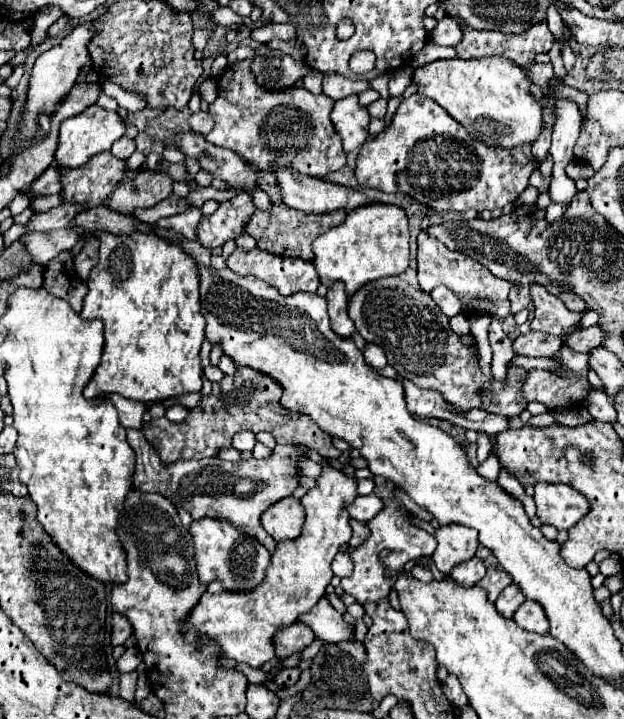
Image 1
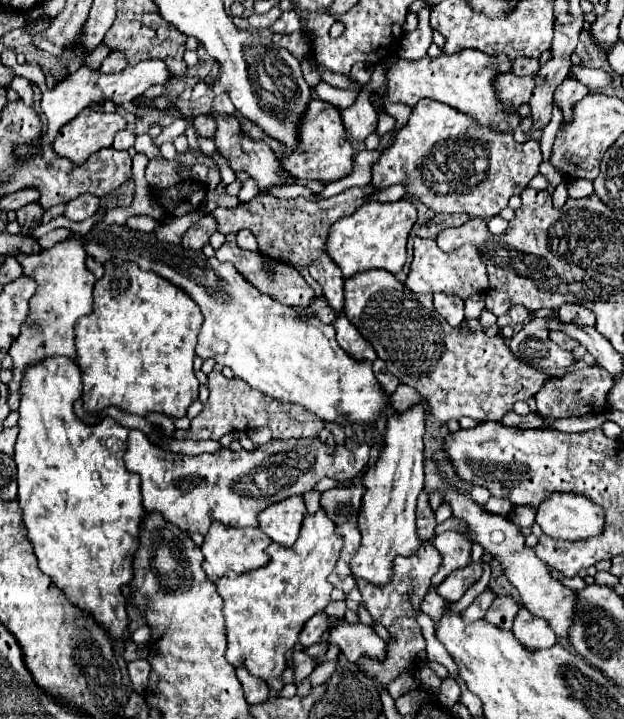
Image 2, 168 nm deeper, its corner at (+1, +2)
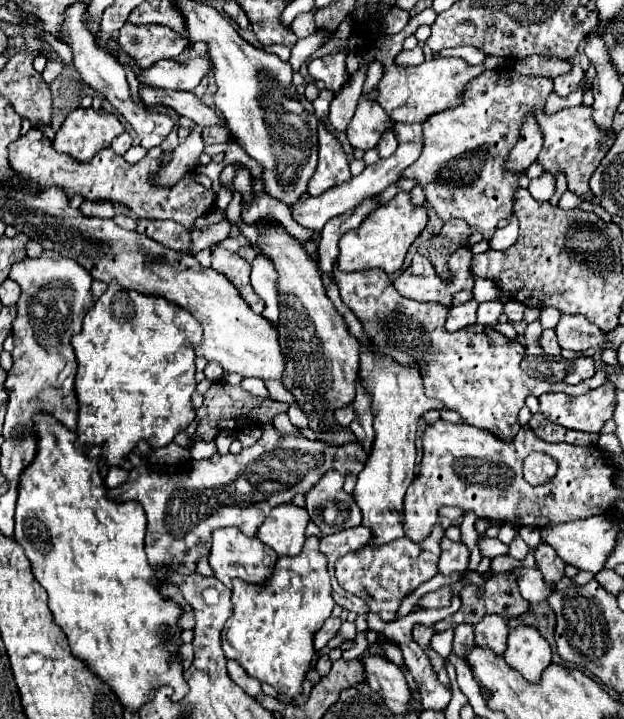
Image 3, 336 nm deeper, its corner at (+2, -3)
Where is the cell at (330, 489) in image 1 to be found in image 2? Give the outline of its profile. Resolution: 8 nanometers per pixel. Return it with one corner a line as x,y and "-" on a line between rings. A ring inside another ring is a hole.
322,509
314,515
306,515
300,537
292,549
270,545
270,563
266,567
242,575
226,573
216,583
224,597
228,663
234,667
246,667
254,677
266,681
272,691
284,687
282,673
286,669
286,653
298,643
302,627
330,603
334,587
328,583
328,575
332,573
342,549
342,539
334,529
336,525

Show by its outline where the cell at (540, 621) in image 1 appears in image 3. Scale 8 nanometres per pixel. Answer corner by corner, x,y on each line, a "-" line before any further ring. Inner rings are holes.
517,626
509,632
505,662
519,670
529,682
537,682
541,672
551,664
549,642
539,634
535,626

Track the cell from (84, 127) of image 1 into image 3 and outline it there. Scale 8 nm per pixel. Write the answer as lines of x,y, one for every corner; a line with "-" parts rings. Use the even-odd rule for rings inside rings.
93,108
73,110
59,132
55,134
53,148
69,154
77,162
89,162
97,152
111,146
113,138
125,132
125,126
111,112
95,112

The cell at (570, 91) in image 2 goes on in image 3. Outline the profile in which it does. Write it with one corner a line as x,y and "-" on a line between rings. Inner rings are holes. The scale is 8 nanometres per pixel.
575,64
569,74
563,74
563,76
557,76
555,78
555,88
553,90
559,96
569,96
571,92
575,92
579,88
579,82
583,80
583,76
585,76
583,68
579,64

